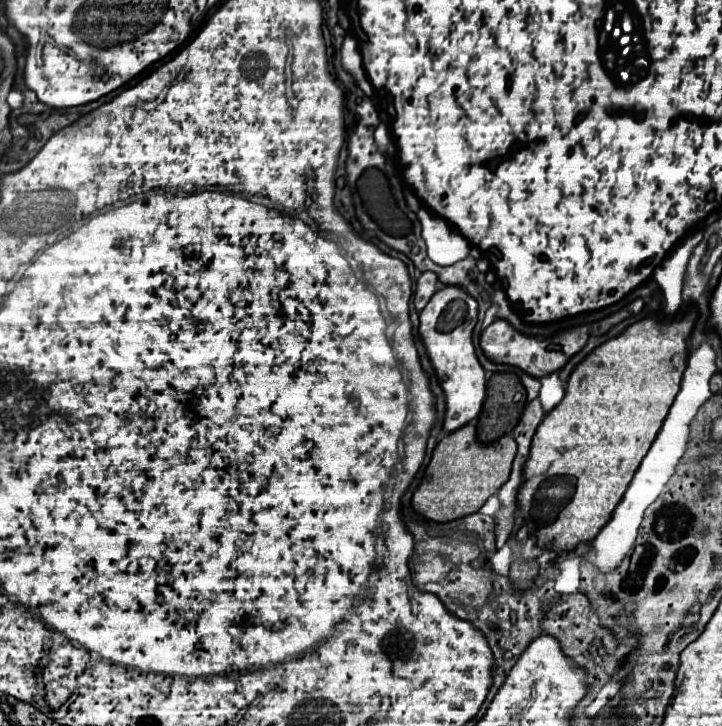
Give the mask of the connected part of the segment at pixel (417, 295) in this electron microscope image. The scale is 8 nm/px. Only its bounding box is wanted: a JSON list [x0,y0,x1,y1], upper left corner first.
[414,272,438,310]

